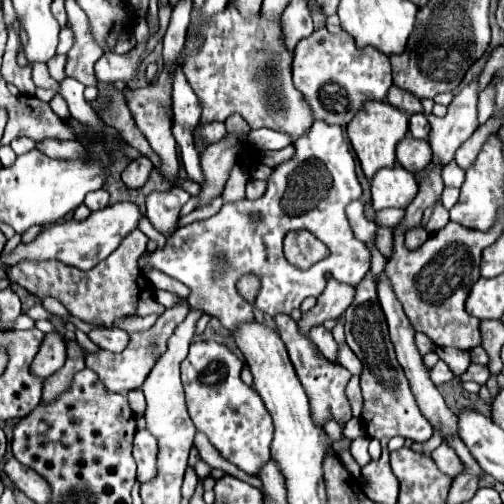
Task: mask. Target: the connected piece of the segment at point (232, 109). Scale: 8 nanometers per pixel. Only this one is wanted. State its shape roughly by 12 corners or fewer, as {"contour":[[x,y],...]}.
{"contour":[[228,4],[186,60],[200,124],[296,140],[314,118],[280,22]]}

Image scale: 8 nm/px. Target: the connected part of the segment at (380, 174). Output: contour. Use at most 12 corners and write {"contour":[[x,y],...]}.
{"contour":[[400,164],[372,178],[372,208],[406,208],[416,176]]}

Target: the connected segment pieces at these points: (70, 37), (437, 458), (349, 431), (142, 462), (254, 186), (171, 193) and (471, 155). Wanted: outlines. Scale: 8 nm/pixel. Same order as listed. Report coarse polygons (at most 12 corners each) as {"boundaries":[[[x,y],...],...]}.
{"boundaries":[[[60,30],[58,54],[68,54],[74,44],[74,32]],[[444,442],[432,452],[444,474],[458,476],[464,470],[458,454]],[[352,417],[344,426],[351,441],[365,433],[360,417]],[[148,430],[134,436],[138,480],[156,476],[156,438]],[[250,180],[246,184],[248,200],[260,198],[266,182]],[[182,188],[152,192],[146,218],[170,238],[180,208],[190,198]],[[488,120],[456,152],[454,162],[468,170],[486,138],[500,128]]]}

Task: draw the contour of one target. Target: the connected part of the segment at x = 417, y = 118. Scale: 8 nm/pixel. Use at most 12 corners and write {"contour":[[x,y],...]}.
{"contour":[[424,114],[410,116],[410,134],[426,138],[430,126]]}

